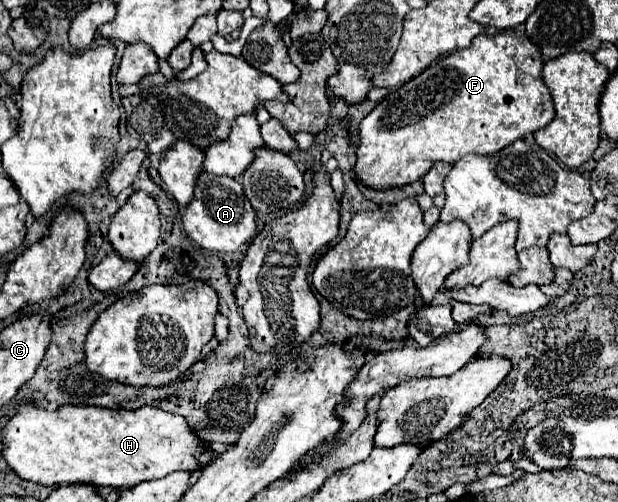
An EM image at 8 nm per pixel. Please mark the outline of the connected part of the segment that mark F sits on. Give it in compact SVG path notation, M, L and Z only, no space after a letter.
M507 30L493 36L481 34L473 38L469 48L457 50L429 66L423 74L391 92L361 120L359 144L355 150L357 164L353 168L357 182L373 190L401 188L421 180L433 162L453 164L467 154L495 154L509 146L513 140L525 138L527 134L547 126L555 116L555 108L549 88L543 84L541 68L541 52L521 32Z

